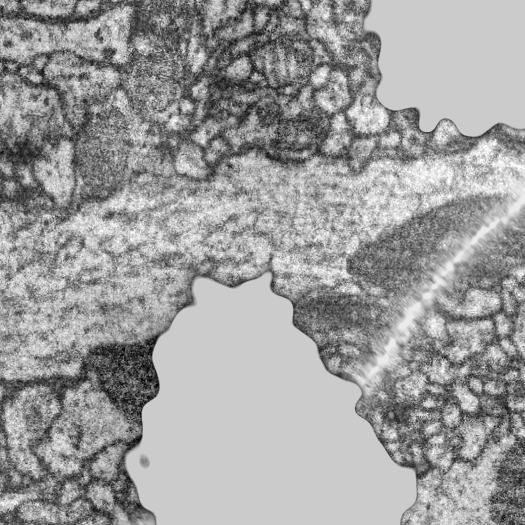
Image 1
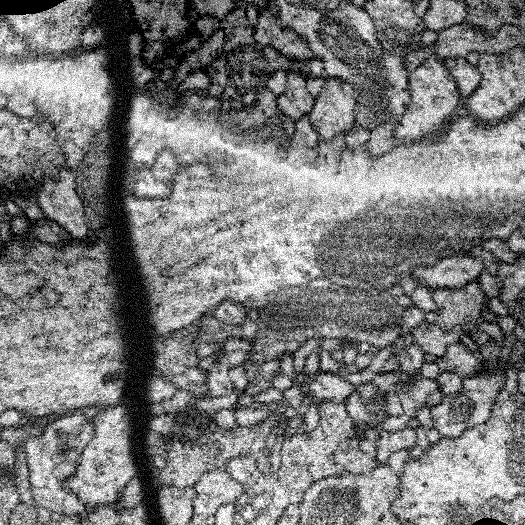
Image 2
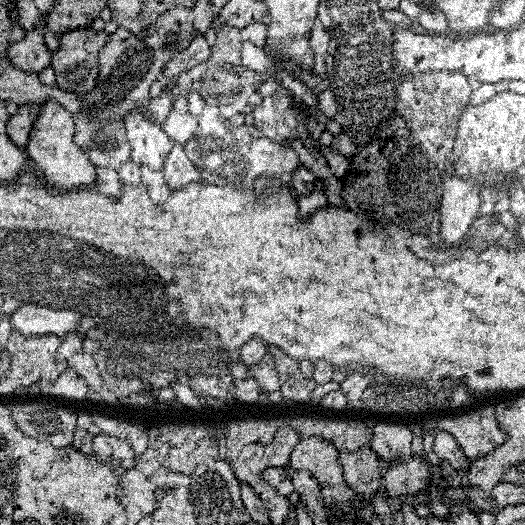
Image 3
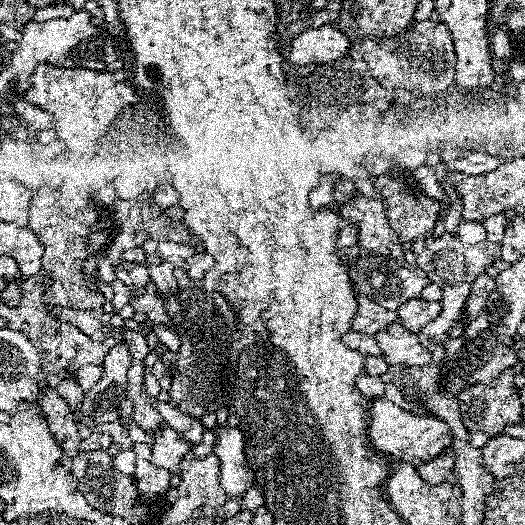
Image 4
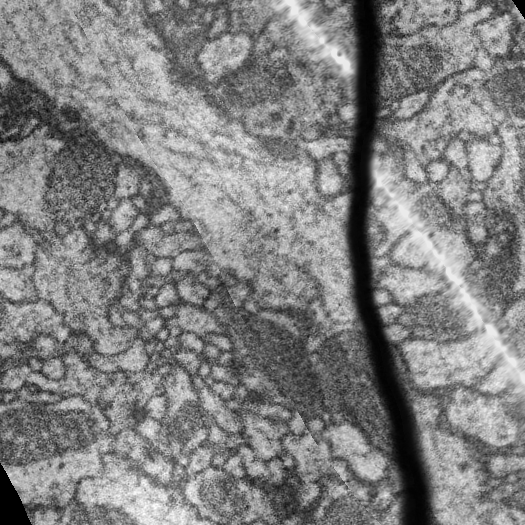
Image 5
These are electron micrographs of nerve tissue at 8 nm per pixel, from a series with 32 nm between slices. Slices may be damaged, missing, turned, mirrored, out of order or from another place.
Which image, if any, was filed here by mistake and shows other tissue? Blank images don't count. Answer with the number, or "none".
none

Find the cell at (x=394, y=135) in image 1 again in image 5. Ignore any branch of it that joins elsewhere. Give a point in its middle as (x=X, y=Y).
(x=388, y=313)

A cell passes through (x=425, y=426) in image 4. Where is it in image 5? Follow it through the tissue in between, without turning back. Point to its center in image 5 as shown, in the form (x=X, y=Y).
(x=435, y=366)

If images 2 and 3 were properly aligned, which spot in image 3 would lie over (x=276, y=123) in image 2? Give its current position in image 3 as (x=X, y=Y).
(x=203, y=142)

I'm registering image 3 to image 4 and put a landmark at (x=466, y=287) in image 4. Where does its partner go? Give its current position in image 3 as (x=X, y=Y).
(x=199, y=69)

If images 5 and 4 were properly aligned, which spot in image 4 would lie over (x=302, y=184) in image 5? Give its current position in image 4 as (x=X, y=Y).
(x=297, y=189)

